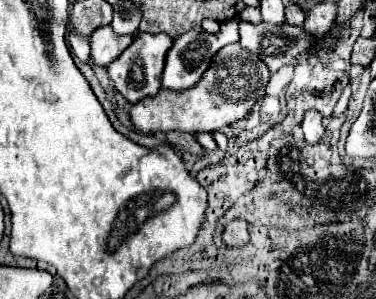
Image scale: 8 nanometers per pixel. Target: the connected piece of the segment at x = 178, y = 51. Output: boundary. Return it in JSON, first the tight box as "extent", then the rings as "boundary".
{"extent":[162,19,238,91],"boundary":[[[238,19],[224,21],[216,35],[206,33],[206,31],[188,31],[188,33],[176,37],[172,47],[166,53],[162,87],[172,89],[172,91],[180,91],[180,89],[188,89],[188,87],[196,85],[196,81],[200,81],[200,75],[204,73],[204,69],[208,69],[208,65],[212,61],[212,55],[216,55],[216,51],[220,51],[224,45],[228,45],[232,41],[238,41]]]}

